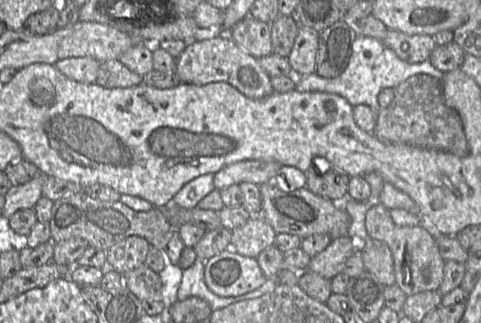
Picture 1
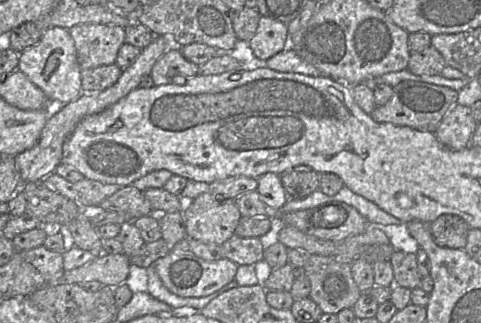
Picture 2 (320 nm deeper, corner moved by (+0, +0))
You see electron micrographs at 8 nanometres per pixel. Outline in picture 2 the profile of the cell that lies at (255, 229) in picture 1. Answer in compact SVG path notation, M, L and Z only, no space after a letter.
M202 193L192 201L185 200L182 210L189 238L221 245L235 234L242 218L235 200L218 200Z

